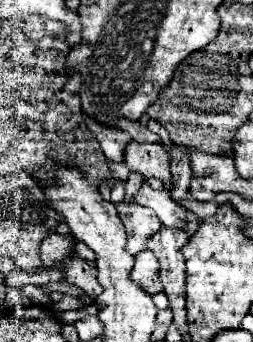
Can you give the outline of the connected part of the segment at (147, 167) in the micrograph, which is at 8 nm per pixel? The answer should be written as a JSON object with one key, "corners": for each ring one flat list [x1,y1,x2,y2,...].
{"corners":[[129,142,129,148,125,150,125,164,131,170,141,172,145,178,159,178,169,180,171,156,161,144,137,144]]}

